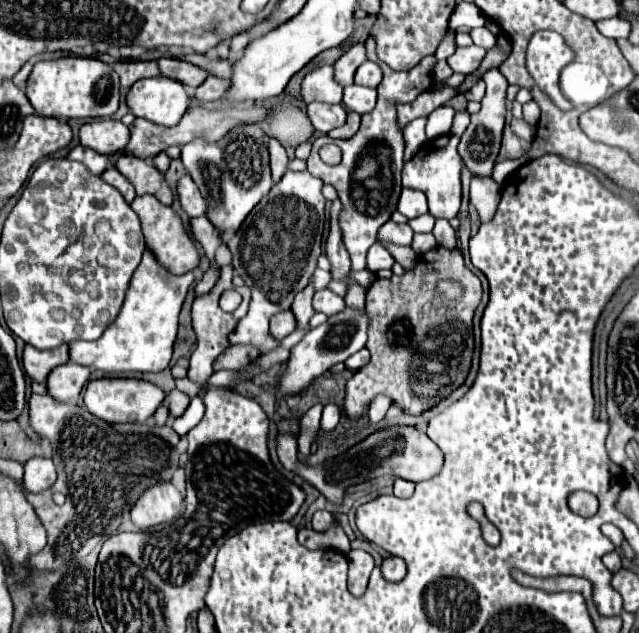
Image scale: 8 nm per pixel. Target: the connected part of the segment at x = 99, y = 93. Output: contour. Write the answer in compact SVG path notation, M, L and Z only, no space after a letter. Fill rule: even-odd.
M62 57L54 61L40 61L34 65L26 95L40 117L56 119L98 119L116 113L120 103L120 81L114 69L92 57Z

